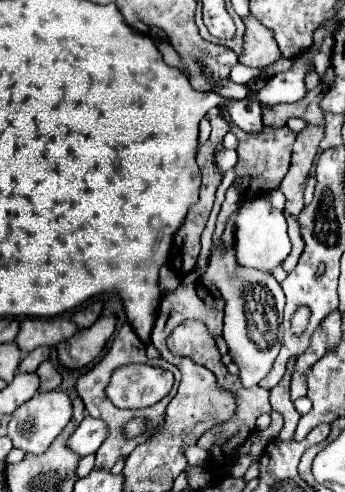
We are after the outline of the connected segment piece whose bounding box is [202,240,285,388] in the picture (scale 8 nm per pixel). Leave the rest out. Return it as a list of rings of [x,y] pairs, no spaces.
[[[219,240],[213,244],[209,258],[209,268],[202,283],[215,284],[225,300],[225,328],[223,338],[227,342],[233,362],[239,366],[239,376],[245,388],[257,386],[269,372],[283,346],[283,306],[285,296],[281,284],[269,272],[257,272],[255,268],[245,268],[237,262],[231,244]]]

